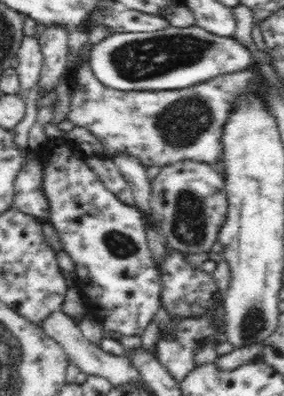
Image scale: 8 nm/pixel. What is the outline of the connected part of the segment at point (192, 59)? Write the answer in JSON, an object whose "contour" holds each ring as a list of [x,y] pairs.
{"contour":[[[197,25],[151,31],[113,33],[93,45],[85,60],[104,86],[125,93],[180,90],[226,73],[246,70],[254,63],[251,51],[233,38],[213,35]]]}

